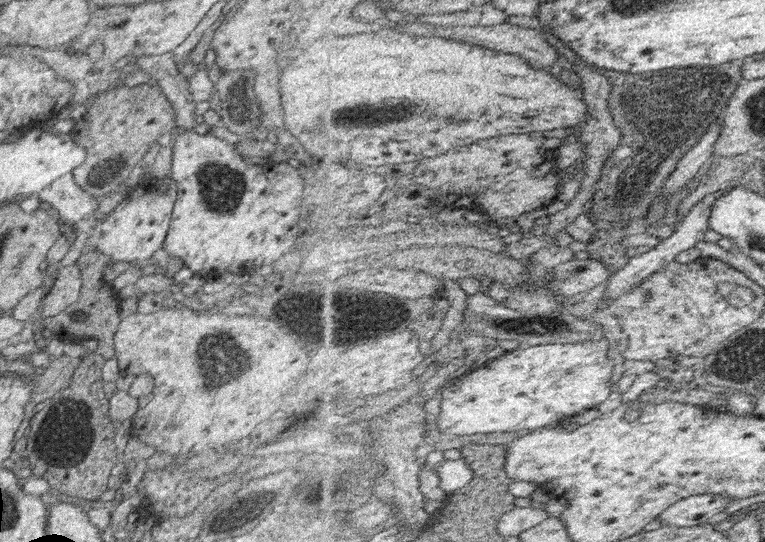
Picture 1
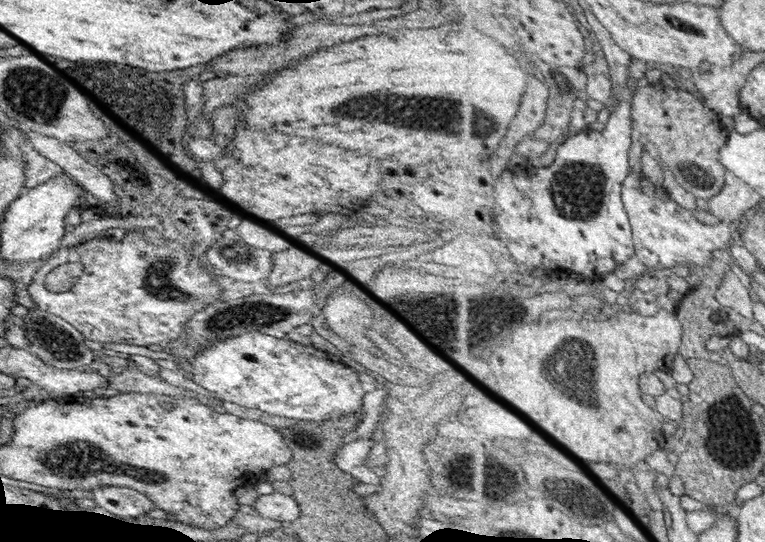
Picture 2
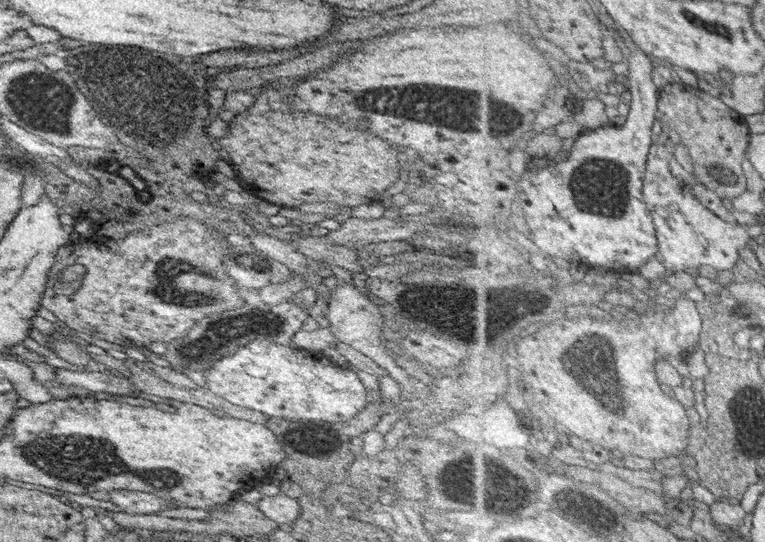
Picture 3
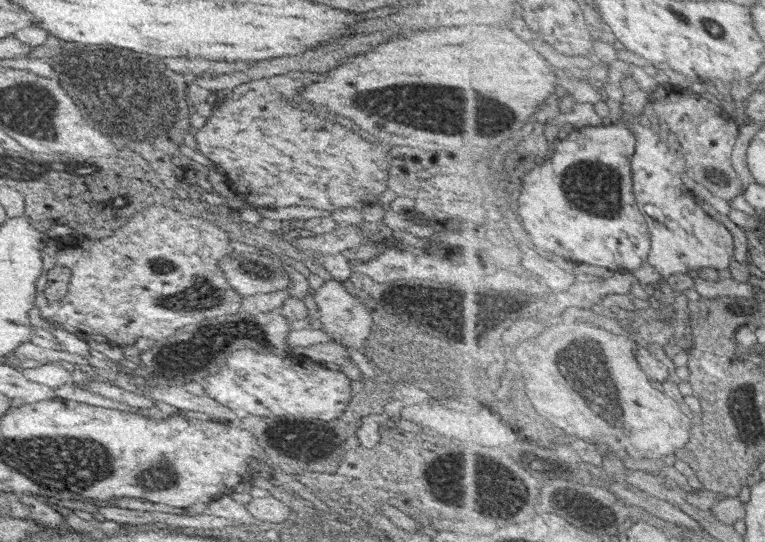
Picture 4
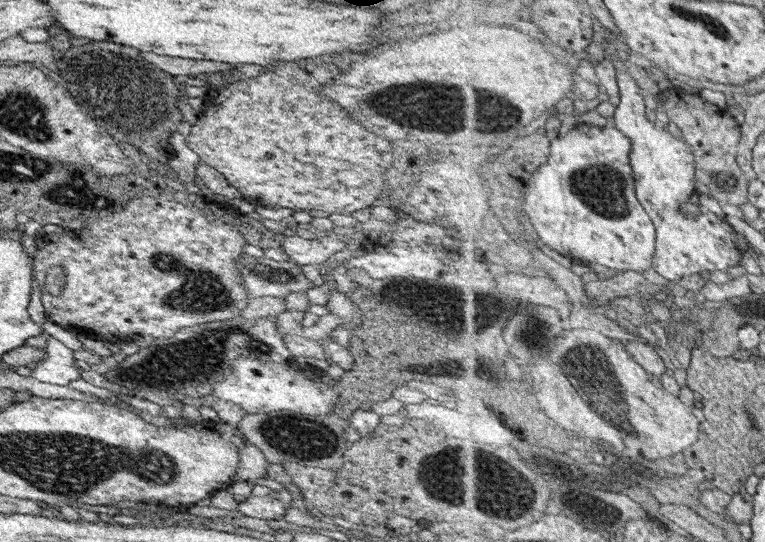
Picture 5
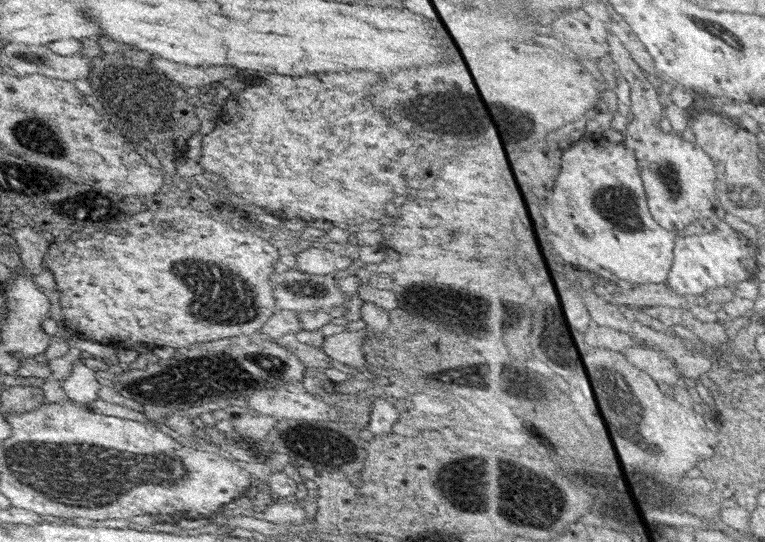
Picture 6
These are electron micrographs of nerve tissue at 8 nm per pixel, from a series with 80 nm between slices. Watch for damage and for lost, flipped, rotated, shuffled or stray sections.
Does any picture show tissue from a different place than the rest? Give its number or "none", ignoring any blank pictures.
none

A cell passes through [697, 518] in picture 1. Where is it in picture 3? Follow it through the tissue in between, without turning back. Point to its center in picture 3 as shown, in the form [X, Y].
[132, 502]

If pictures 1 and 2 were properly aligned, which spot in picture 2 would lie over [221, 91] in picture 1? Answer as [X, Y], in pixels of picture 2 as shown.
[574, 90]

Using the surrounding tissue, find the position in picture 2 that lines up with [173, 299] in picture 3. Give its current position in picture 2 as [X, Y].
[167, 295]

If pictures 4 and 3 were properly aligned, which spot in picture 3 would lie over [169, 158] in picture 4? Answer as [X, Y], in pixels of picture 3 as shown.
[182, 154]

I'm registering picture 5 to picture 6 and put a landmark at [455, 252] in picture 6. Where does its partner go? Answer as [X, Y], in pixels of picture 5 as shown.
[430, 243]

